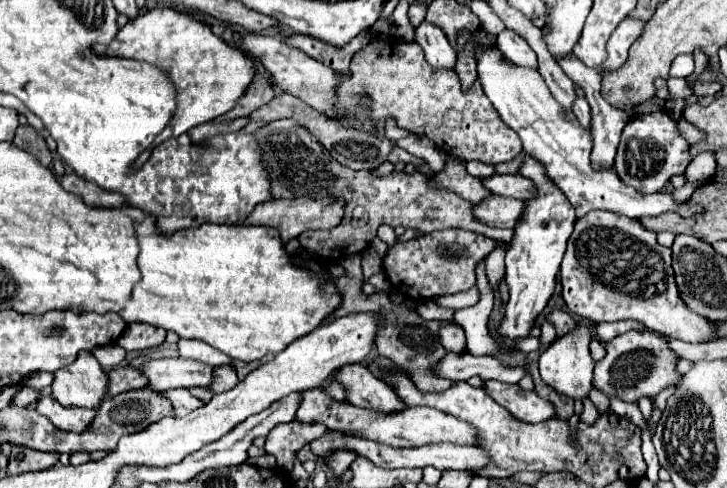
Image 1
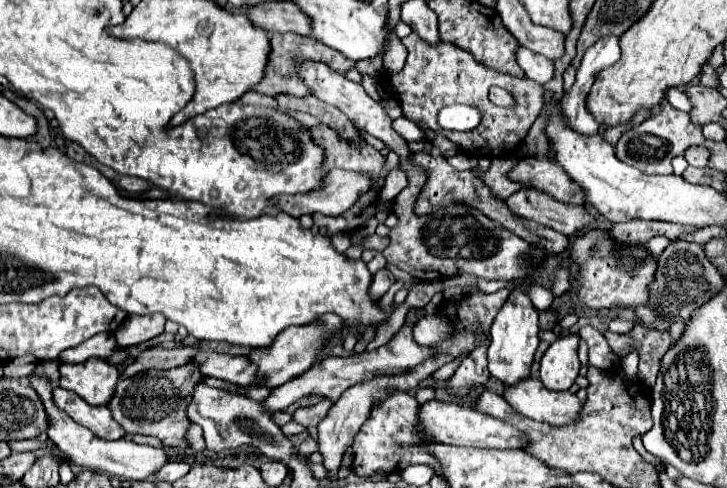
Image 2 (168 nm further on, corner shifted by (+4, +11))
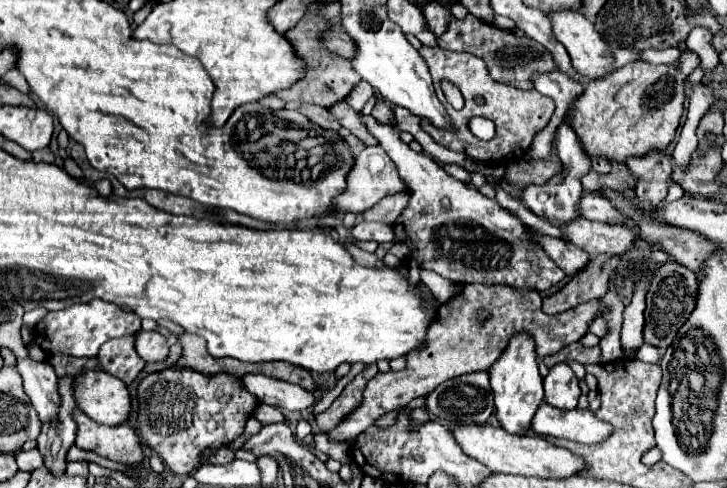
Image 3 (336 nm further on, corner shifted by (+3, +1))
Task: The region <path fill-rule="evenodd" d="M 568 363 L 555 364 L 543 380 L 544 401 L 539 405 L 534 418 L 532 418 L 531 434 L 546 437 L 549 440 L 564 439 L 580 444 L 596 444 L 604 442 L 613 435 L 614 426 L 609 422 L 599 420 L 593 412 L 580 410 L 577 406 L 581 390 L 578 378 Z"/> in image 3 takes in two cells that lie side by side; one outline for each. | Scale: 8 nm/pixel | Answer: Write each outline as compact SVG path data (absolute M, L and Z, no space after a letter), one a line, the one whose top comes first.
M568 363L555 364L543 380L544 402L560 410L573 410L581 396L578 378Z
M543 401L532 418L531 434L589 445L604 442L613 431L612 424L599 420L589 409L560 410Z

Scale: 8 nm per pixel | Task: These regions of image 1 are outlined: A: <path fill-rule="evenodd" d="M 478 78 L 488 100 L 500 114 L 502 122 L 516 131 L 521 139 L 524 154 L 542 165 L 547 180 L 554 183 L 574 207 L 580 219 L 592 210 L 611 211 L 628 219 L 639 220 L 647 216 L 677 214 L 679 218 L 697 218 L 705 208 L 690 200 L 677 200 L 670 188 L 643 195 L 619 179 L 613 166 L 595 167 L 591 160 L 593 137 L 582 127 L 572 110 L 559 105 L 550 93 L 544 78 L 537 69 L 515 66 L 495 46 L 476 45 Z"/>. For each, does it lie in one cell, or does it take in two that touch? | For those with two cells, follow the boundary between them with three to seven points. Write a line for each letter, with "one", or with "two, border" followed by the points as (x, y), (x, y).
A: one

